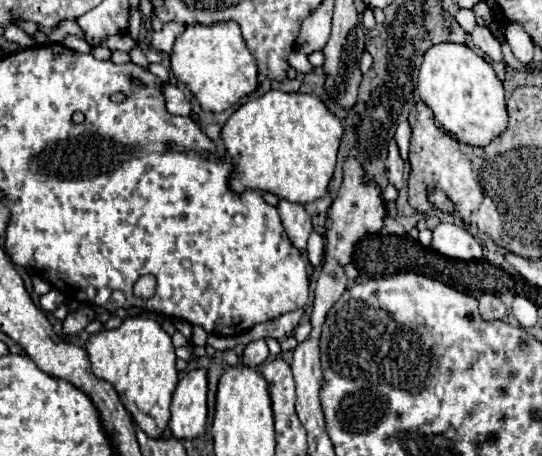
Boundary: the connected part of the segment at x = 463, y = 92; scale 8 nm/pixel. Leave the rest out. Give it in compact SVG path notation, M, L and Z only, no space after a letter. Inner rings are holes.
M433 44L423 56L417 88L421 100L433 110L435 122L463 144L489 144L495 136L499 136L499 132L503 132L503 128L507 128L503 84L493 66L465 44Z

